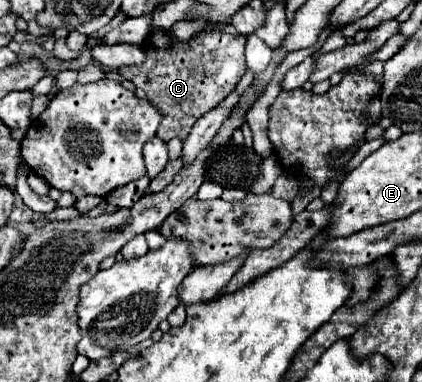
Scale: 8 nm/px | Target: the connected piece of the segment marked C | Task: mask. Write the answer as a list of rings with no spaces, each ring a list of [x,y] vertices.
[[[153,29],[143,41],[145,61],[141,65],[119,67],[117,71],[143,89],[149,103],[163,111],[157,135],[163,141],[173,137],[185,139],[191,125],[209,109],[217,107],[245,75],[245,43],[247,35],[229,35],[225,31],[199,31],[189,41],[173,41],[167,31]]]

